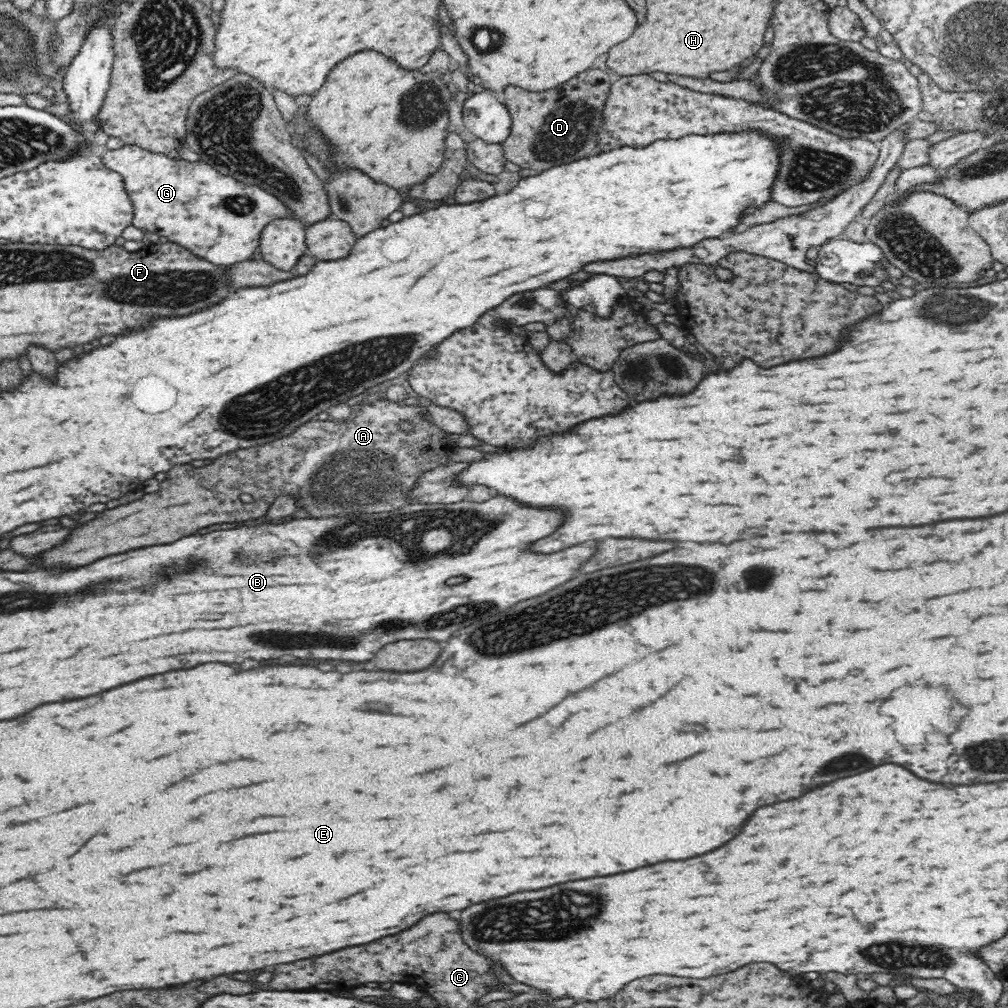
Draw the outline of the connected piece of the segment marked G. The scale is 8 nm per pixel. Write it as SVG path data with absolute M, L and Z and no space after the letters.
M129 144L107 150L102 164L122 177L132 205L131 224L164 236L212 265L228 267L250 259L259 245L262 229L282 218L298 219L284 201L258 186L242 186L219 173L206 161L173 159Z

